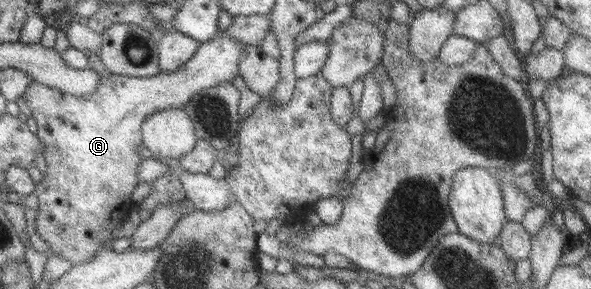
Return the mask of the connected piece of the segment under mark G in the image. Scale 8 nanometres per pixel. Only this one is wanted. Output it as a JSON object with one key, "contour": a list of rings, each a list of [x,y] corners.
{"contour":[[[217,34],[210,41],[202,42],[199,52],[178,71],[161,71],[152,77],[102,76],[100,88],[88,96],[74,96],[32,81],[25,93],[26,104],[37,122],[37,135],[46,145],[42,155],[47,164],[43,180],[37,183],[33,191],[39,200],[35,228],[37,235],[49,244],[53,257],[58,256],[74,265],[93,261],[102,249],[109,248],[108,242],[112,241],[114,231],[119,228],[124,216],[137,205],[132,201],[132,193],[140,185],[140,165],[143,160],[140,145],[143,145],[144,122],[154,113],[185,107],[196,94],[208,88],[233,82],[240,75],[243,47],[248,45],[235,41],[234,37]]]}

